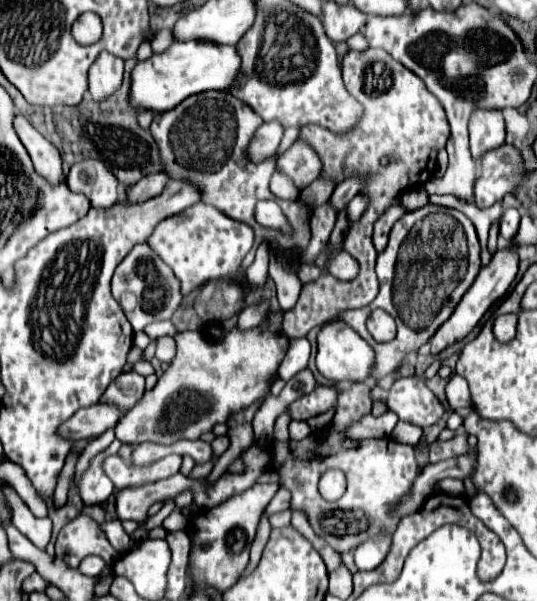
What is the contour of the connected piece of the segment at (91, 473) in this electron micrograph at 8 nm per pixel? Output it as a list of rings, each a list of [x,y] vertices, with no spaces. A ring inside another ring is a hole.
[[[114,439],[106,451],[98,453],[98,455],[92,459],[90,469],[84,473],[82,485],[80,485],[80,497],[82,497],[84,505],[102,505],[102,503],[108,501],[108,497],[112,495],[114,485],[112,485],[112,481],[108,479],[108,475],[104,473],[102,463],[104,463],[106,457],[116,455],[120,447],[122,447],[122,443],[120,443],[118,439]]]

